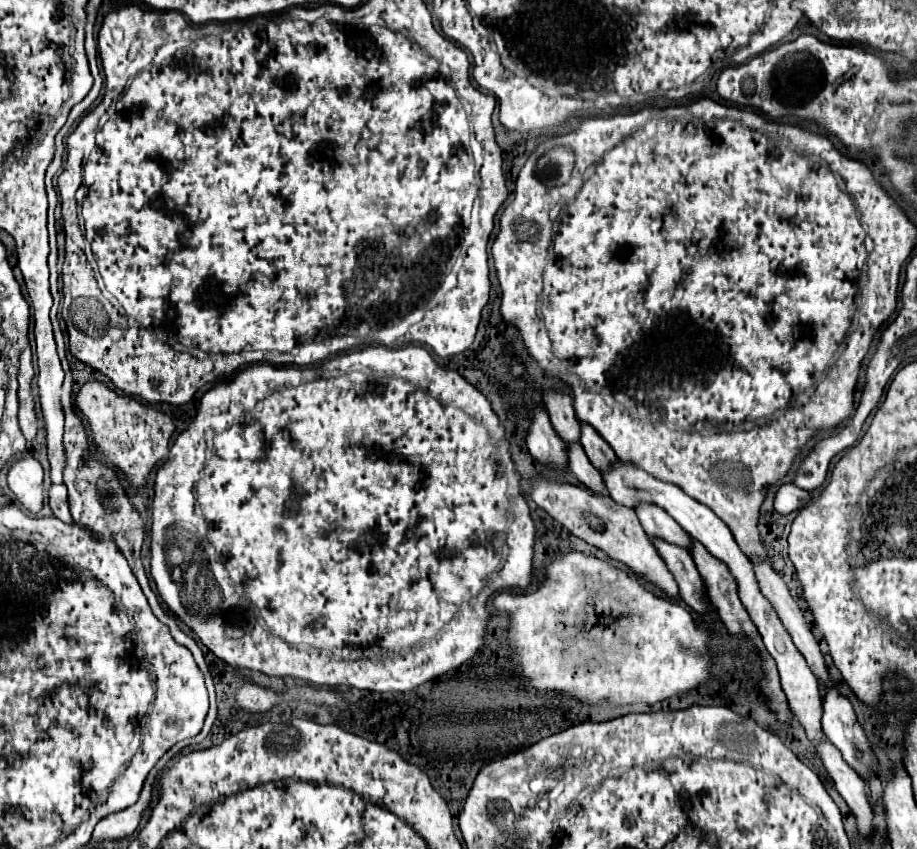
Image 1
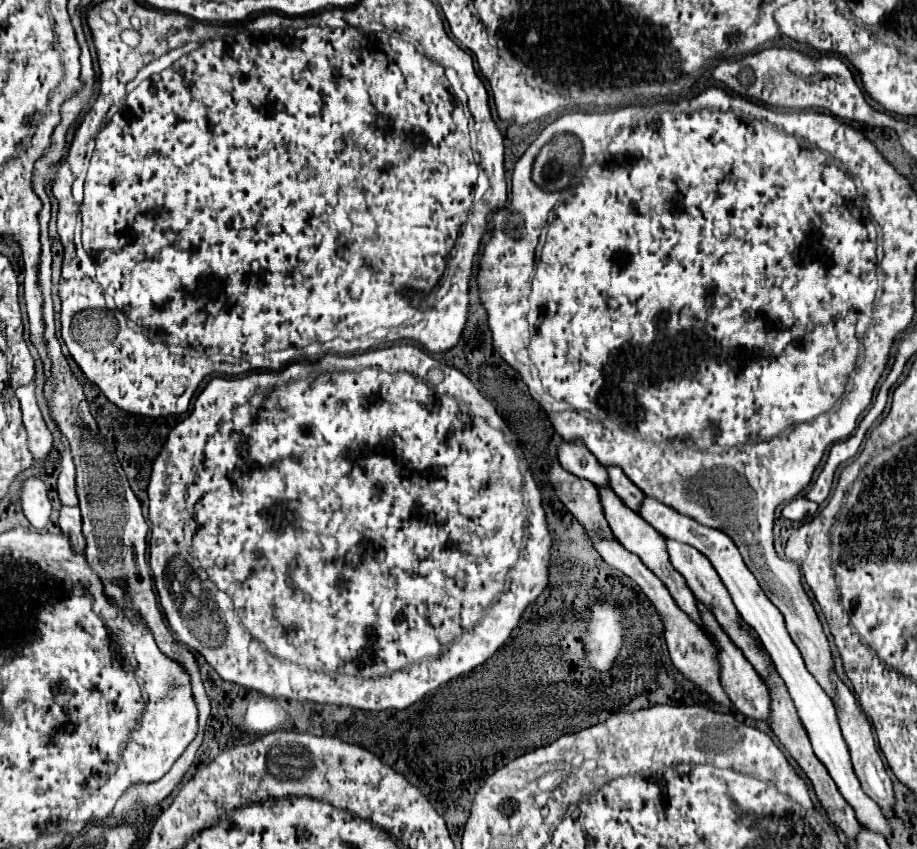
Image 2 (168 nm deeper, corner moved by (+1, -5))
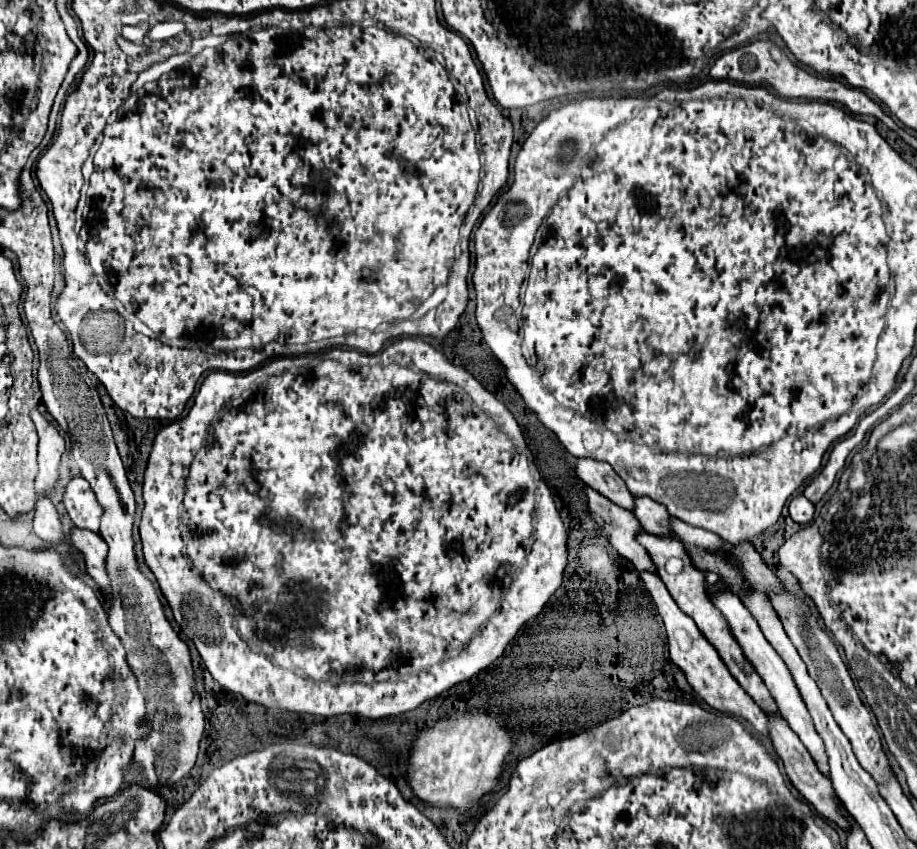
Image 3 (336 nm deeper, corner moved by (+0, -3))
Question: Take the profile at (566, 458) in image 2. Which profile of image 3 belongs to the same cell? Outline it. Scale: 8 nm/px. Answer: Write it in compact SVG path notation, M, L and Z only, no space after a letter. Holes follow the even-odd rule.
M579 459L577 461L577 475L591 489L601 493L603 497L607 497L615 505L629 509L629 511L633 509L633 505L635 505L633 495L629 493L625 483L617 477L617 473L613 473L613 467L609 467L607 463L599 463L593 459Z

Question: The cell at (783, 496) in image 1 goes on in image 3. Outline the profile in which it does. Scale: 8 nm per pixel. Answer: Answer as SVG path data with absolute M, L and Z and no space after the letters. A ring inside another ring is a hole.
M797 495L797 497L793 497L791 499L791 503L789 503L789 513L791 513L791 519L795 521L795 523L809 523L811 519L813 519L813 513L815 513L815 507L813 507L813 503L807 499L807 497L803 497L803 495Z

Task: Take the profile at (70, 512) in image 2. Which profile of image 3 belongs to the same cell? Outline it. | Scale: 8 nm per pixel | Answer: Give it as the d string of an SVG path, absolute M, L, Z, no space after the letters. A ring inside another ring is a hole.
M75 527L71 531L71 543L83 553L87 563L87 573L93 577L99 589L109 595L109 577L105 573L105 553L107 553L105 541L93 531Z

